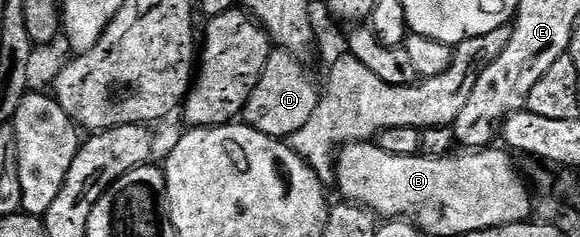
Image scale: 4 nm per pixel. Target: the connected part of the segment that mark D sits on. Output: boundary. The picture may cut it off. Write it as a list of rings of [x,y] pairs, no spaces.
[[[284,50],[270,51],[261,77],[249,95],[249,101],[243,106],[244,123],[250,124],[255,130],[259,130],[268,136],[278,138],[292,138],[315,114],[319,93],[313,76],[301,65],[300,55]]]

